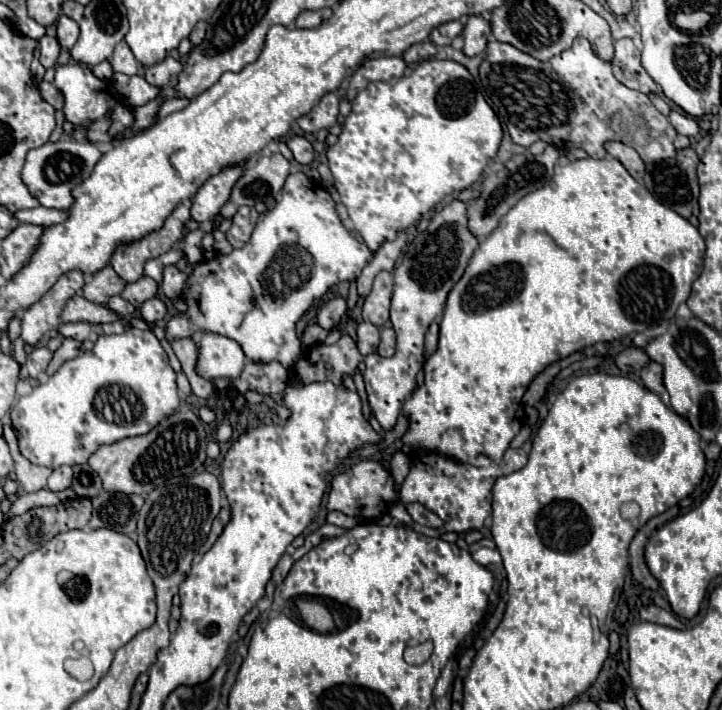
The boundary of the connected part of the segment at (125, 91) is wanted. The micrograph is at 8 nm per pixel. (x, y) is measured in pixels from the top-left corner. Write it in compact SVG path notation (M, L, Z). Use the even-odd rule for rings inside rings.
M114 73L112 83L114 83L116 91L120 93L120 97L130 107L142 107L142 105L146 105L148 101L152 101L152 99L156 99L160 95L160 89L154 87L154 85L150 85L140 75L128 77L128 75L122 75L122 73Z

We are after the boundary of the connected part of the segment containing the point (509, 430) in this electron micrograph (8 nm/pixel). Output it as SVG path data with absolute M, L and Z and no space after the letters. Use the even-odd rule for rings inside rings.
M578 159L568 165L556 165L554 177L548 187L540 187L526 197L522 197L516 207L502 217L498 229L486 237L486 241L478 247L474 257L470 259L462 279L454 285L454 289L448 295L444 317L440 321L440 343L438 351L426 361L424 365L424 385L418 387L412 397L404 403L404 413L410 419L410 431L402 437L404 443L404 453L410 449L426 449L426 451L436 451L446 457L452 457L462 463L476 463L478 453L492 457L494 461L504 457L504 451L508 449L510 441L514 435L520 431L522 421L524 421L524 409L522 409L522 395L528 389L530 381L550 363L568 357L574 351L580 351L582 347L594 345L598 341L616 341L620 337L626 337L630 333L642 333L660 321L670 321L678 309L680 303L684 303L690 295L692 281L700 275L702 265L704 265L704 239L698 233L698 229L686 221L682 215L672 211L670 207L658 203L652 193L638 183L626 169L624 165L614 159ZM566 239L566 249L560 247L560 241Z

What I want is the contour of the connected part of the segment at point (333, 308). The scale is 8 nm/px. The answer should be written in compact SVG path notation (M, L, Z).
M336 297L336 299L328 301L318 311L318 325L330 331L340 321L340 317L344 315L344 311L346 311L346 301L342 297Z

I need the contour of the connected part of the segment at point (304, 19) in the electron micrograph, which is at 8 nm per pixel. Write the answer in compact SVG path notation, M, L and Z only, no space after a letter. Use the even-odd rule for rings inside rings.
M302 11L294 25L300 29L312 29L312 27L318 27L322 21L324 21L322 11Z

